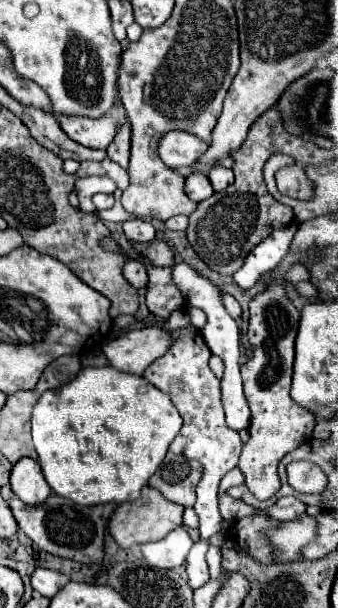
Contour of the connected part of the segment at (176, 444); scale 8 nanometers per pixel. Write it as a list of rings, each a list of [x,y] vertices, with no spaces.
[[[183,333],[179,339],[173,341],[171,349],[153,361],[145,369],[145,379],[155,385],[159,391],[167,393],[177,407],[179,415],[183,417],[181,431],[177,437],[171,441],[169,451],[175,455],[185,455],[189,459],[197,459],[205,473],[197,485],[197,501],[193,505],[195,513],[199,515],[199,531],[201,531],[201,541],[193,545],[187,557],[187,573],[189,573],[189,585],[193,589],[205,585],[209,581],[209,569],[205,561],[205,553],[209,549],[207,539],[215,533],[219,533],[219,523],[223,521],[217,509],[217,491],[219,491],[219,481],[221,477],[237,465],[237,459],[241,455],[243,441],[237,431],[229,429],[225,425],[225,415],[223,415],[223,405],[221,405],[221,393],[219,393],[219,379],[213,375],[209,369],[209,357],[211,351],[205,347],[205,341],[201,339],[199,333]]]

